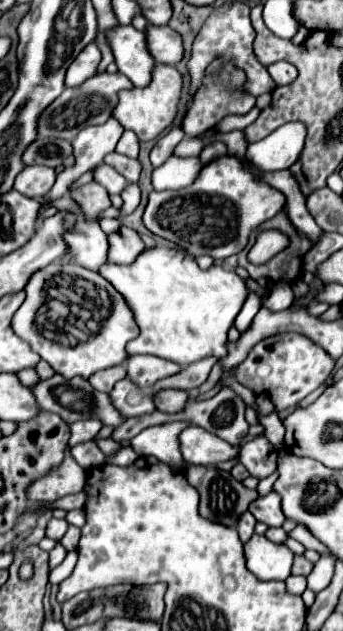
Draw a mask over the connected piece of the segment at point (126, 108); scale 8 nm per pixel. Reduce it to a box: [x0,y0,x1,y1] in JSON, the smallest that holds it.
[113,63,181,141]

